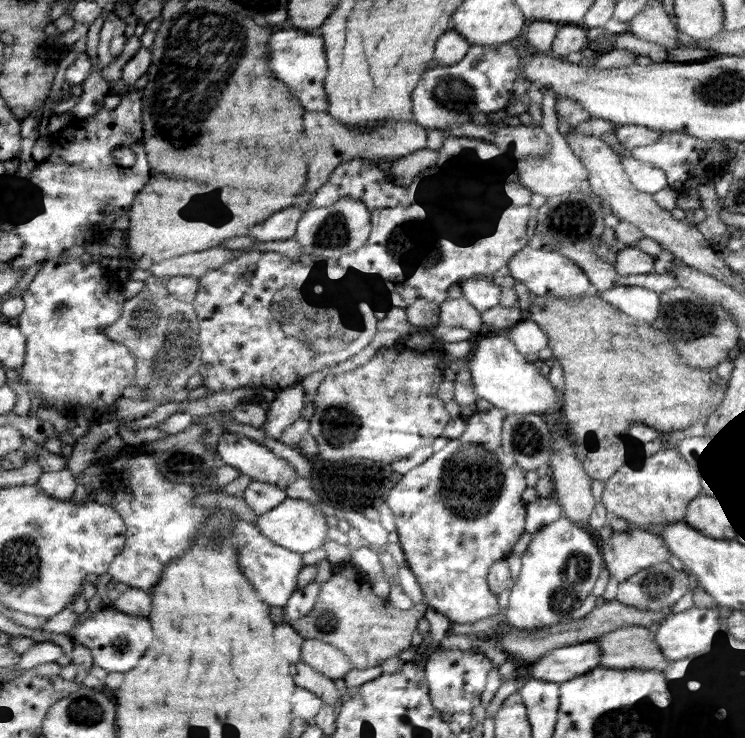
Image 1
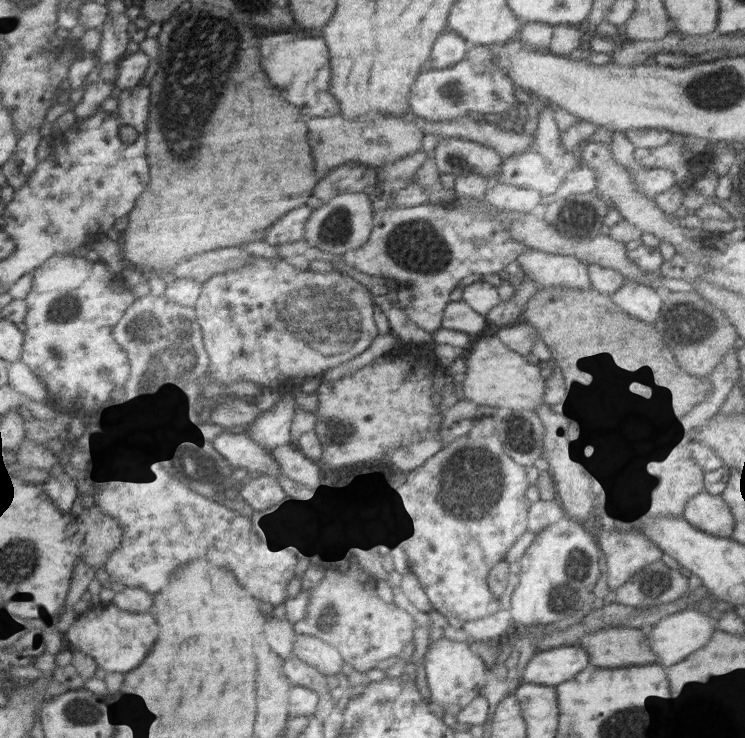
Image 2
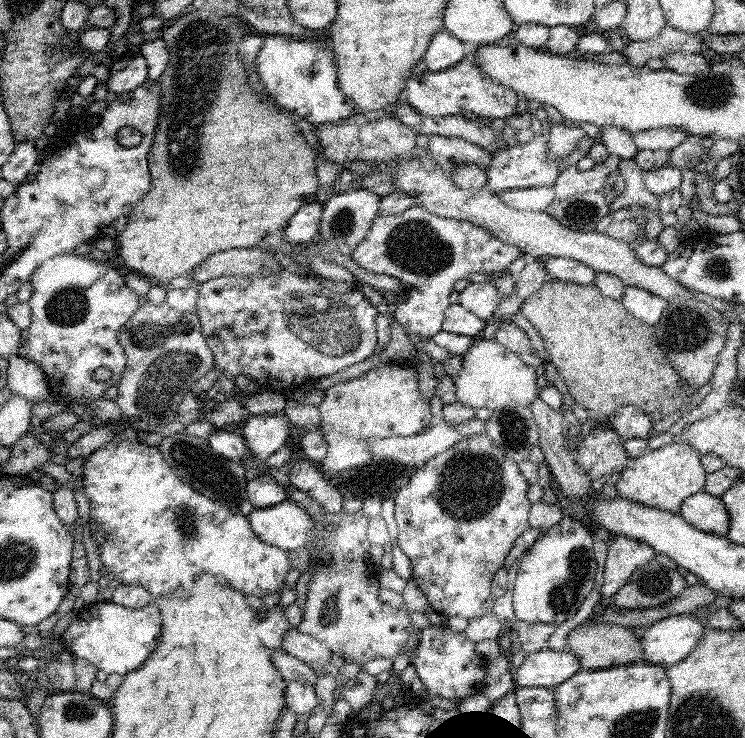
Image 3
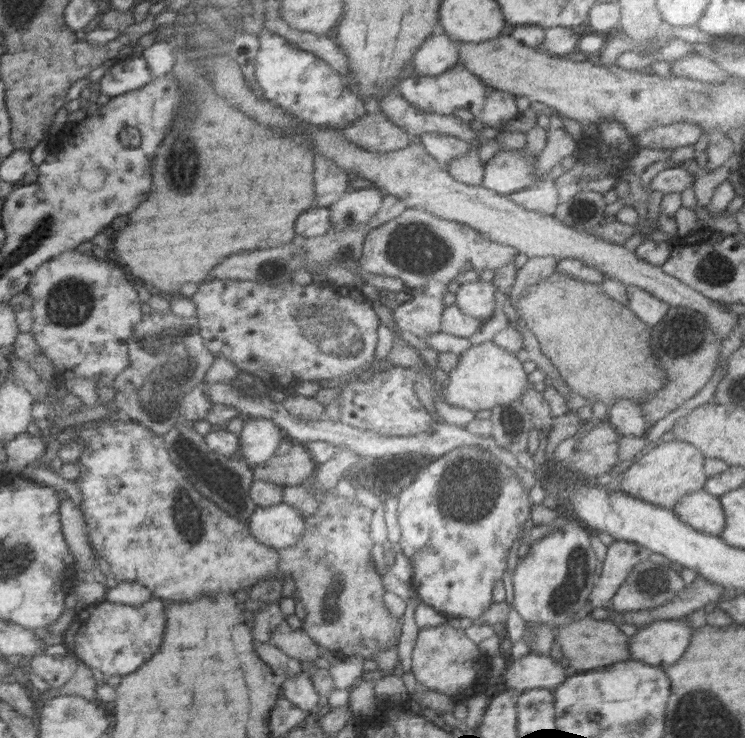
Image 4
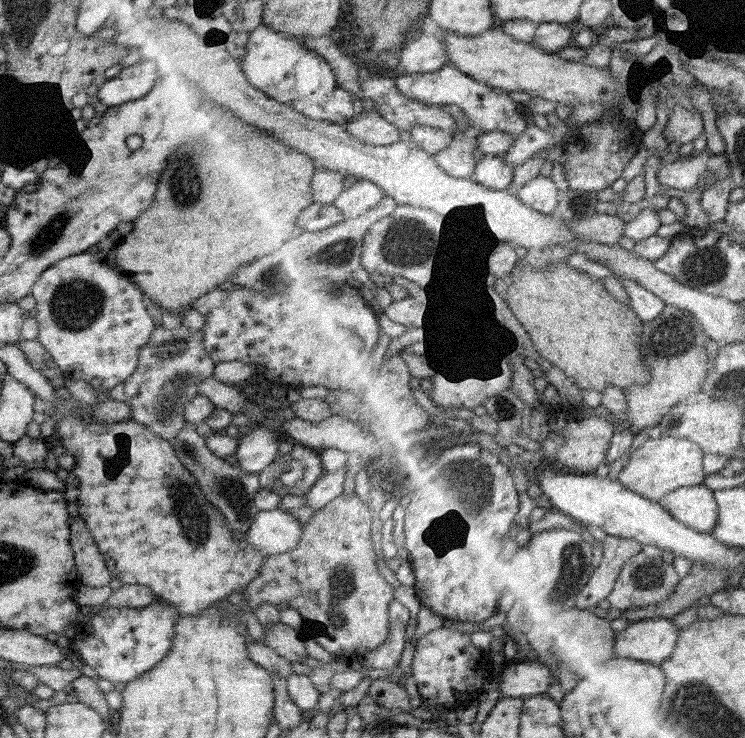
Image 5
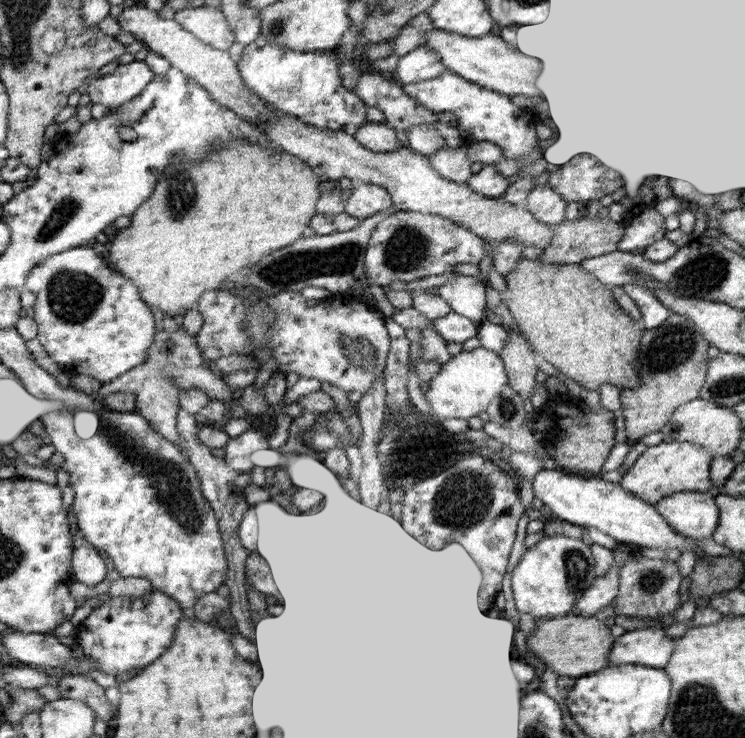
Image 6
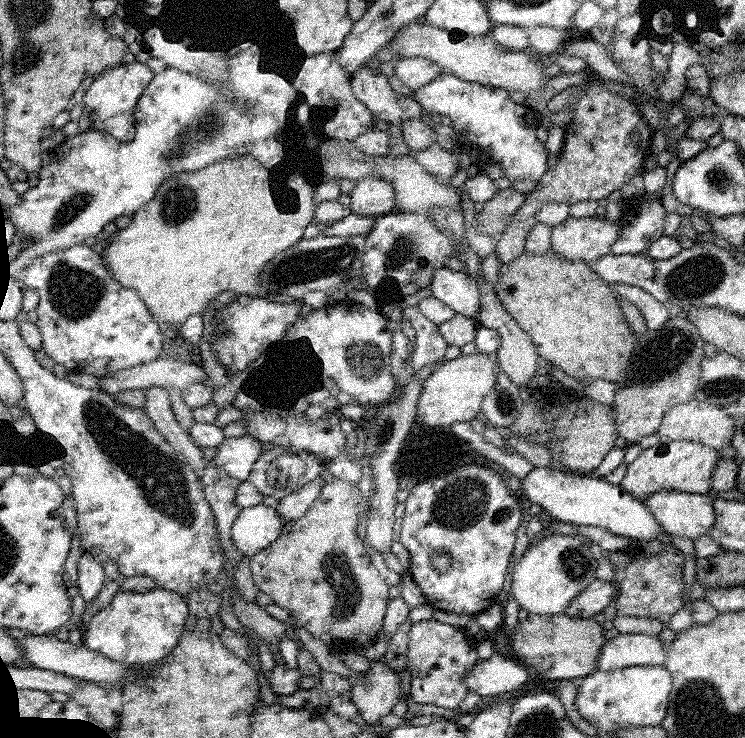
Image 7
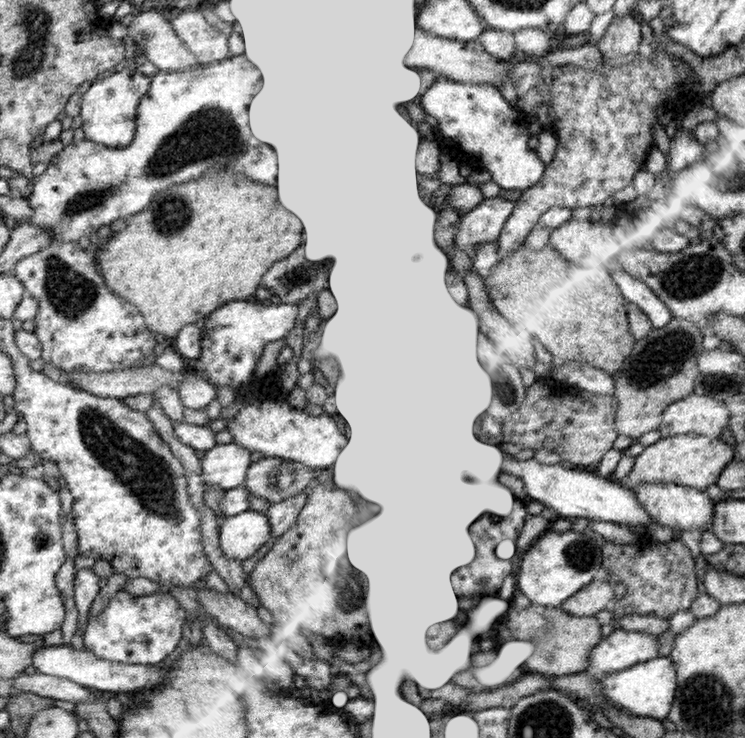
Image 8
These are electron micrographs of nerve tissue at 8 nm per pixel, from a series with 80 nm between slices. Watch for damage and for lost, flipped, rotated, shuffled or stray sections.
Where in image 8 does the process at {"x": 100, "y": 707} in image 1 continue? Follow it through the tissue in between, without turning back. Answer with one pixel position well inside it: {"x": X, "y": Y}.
{"x": 53, "y": 733}

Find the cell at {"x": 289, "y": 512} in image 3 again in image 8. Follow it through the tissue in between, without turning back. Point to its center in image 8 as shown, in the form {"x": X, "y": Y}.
{"x": 243, "y": 536}

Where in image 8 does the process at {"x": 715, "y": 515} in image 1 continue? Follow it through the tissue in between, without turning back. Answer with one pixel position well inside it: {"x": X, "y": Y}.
{"x": 674, "y": 505}

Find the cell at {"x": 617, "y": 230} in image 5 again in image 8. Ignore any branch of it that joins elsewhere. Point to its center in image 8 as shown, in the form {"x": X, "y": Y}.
{"x": 586, "y": 242}

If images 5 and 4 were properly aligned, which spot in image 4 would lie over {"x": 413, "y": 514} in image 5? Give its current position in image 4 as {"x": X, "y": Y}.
{"x": 408, "y": 510}

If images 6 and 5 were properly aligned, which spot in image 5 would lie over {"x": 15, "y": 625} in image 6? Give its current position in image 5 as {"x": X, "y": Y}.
{"x": 19, "y": 630}

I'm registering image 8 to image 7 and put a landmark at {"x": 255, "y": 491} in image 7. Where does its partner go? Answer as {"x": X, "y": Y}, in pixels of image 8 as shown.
{"x": 251, "y": 496}

